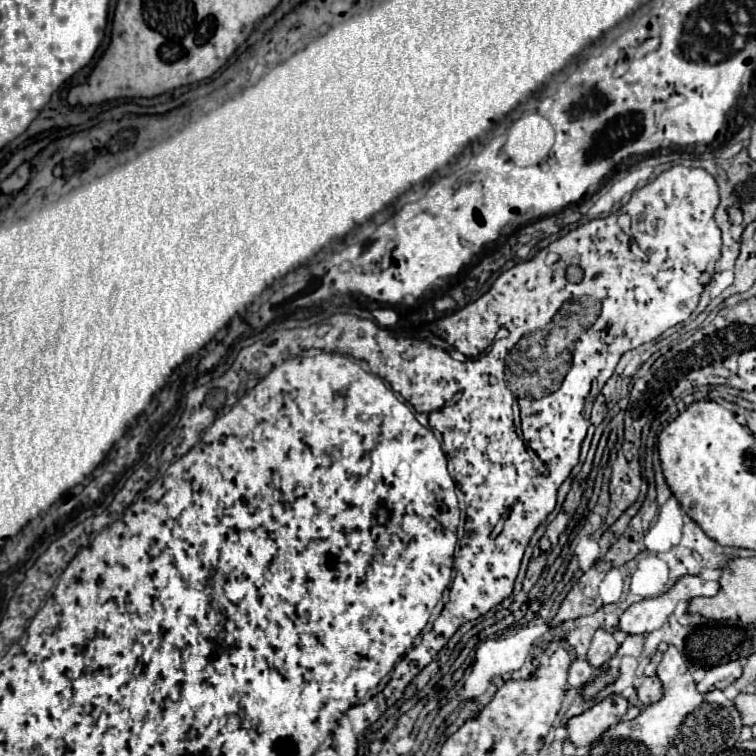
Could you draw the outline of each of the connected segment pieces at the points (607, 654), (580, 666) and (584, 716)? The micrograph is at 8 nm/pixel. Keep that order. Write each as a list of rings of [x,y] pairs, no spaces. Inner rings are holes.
[[[596,630],[594,638],[592,638],[592,644],[590,644],[590,650],[588,650],[588,662],[594,666],[594,668],[600,668],[608,658],[612,658],[618,650],[618,642],[614,640],[614,636],[608,632],[608,630]]]
[[[576,658],[576,660],[572,660],[572,666],[568,670],[568,684],[572,688],[582,688],[590,680],[592,672],[594,672],[594,668],[586,660]]]
[[[612,694],[602,702],[596,702],[590,710],[572,716],[566,722],[568,738],[576,746],[590,746],[604,730],[618,724],[628,710],[628,700],[620,694]]]

